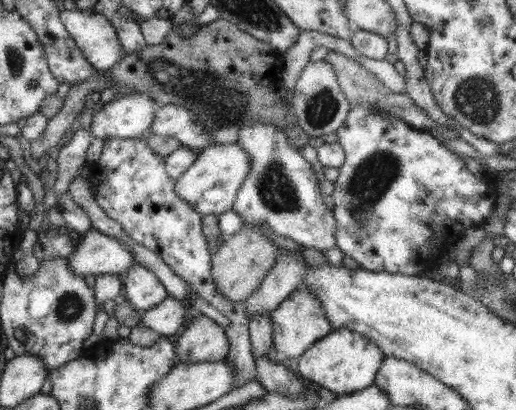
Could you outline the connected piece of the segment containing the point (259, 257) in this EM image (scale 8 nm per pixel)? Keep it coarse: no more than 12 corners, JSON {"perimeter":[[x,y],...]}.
{"perimeter":[[243,224],[211,255],[219,292],[246,302],[281,249]]}

